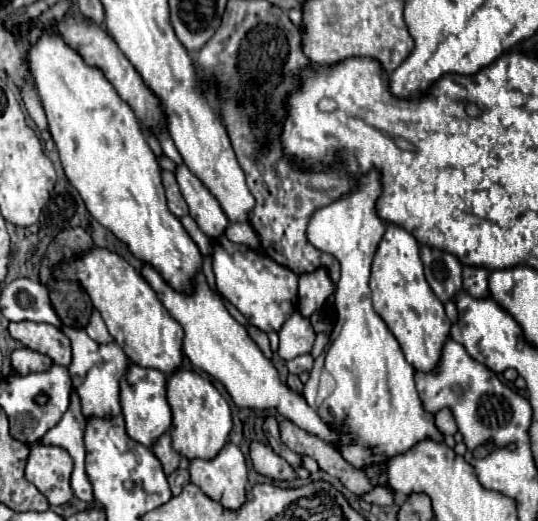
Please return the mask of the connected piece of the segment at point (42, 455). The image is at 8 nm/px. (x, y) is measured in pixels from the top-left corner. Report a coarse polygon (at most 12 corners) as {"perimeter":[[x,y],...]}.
{"perimeter":[[30,447],[26,479],[50,505],[74,497],[64,449]]}

